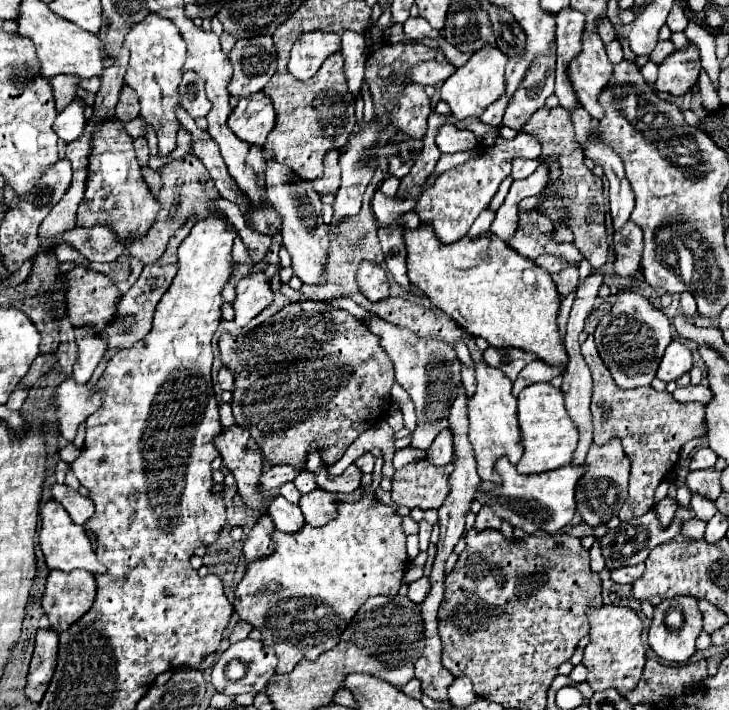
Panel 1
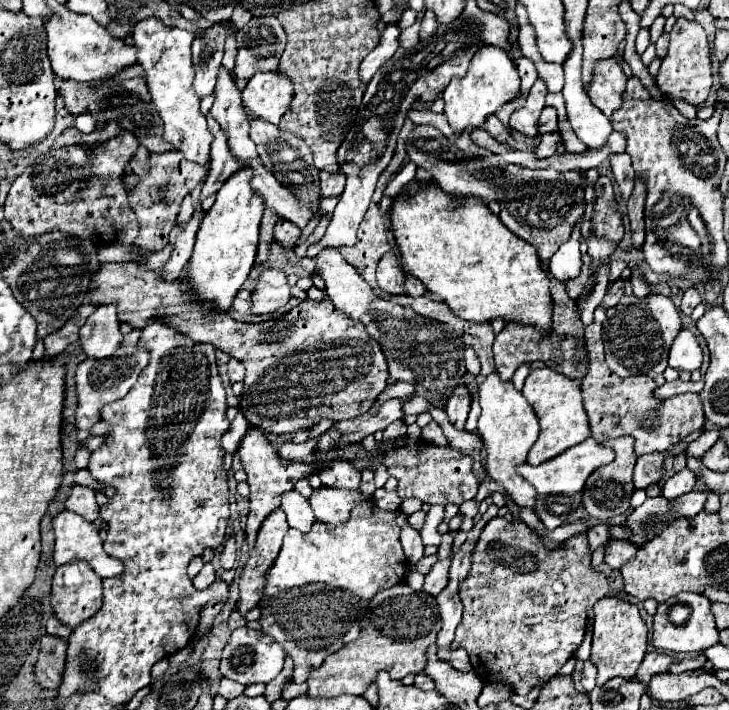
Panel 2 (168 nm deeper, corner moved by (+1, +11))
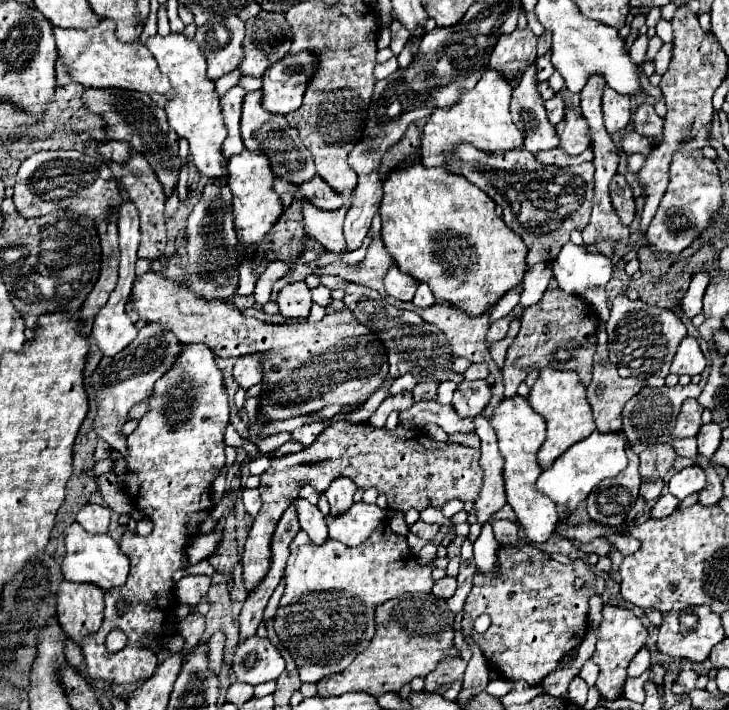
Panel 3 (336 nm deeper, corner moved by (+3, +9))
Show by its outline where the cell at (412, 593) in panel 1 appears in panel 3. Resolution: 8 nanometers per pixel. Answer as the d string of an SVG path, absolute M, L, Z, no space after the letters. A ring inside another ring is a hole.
M444 576L440 580L436 580L434 588L432 588L432 594L438 596L438 598L450 598L456 590L456 578L452 576Z

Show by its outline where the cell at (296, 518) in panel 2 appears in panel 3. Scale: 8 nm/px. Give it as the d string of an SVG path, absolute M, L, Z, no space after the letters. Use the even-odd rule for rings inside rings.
M296 498L292 504L296 508L300 528L310 536L314 544L322 544L328 538L328 530L324 528L324 514L304 498Z

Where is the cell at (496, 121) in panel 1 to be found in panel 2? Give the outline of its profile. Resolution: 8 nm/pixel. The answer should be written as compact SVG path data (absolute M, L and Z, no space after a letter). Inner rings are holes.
M524 56L514 58L514 64L516 64L516 70L518 70L518 74L520 74L520 82L522 82L520 94L526 94L526 92L534 86L534 82L536 82L536 78L538 78L536 66L534 66L532 60L528 60L528 58L524 58Z

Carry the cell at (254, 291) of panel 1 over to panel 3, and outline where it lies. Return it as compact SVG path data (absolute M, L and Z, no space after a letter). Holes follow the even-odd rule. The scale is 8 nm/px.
M290 282L286 284L276 298L280 314L286 318L306 318L312 306L310 290L306 282Z

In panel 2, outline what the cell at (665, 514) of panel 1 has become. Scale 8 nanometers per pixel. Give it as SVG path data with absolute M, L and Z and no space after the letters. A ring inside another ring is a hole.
M682 468L680 472L676 472L670 478L666 478L666 482L662 484L662 496L668 498L668 500L674 500L676 496L688 494L694 488L696 480L698 478L690 468Z

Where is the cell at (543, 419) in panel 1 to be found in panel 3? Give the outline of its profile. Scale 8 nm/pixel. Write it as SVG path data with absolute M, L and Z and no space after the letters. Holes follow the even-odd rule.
M554 368L540 370L540 376L528 394L528 402L544 418L548 430L546 442L538 450L538 464L542 468L548 468L556 460L556 456L566 452L572 444L588 438L596 430L592 410L586 400L586 388L580 384L574 372L560 372Z

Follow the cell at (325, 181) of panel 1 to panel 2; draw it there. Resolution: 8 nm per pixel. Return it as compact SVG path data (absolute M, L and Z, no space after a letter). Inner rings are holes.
M320 172L320 196L328 198L328 196L340 196L344 192L344 174L336 172Z

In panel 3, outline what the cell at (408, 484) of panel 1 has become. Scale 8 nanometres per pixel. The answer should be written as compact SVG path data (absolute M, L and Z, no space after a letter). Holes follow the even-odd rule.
M334 422L318 438L298 454L286 454L280 458L270 458L270 468L260 474L260 496L262 508L248 532L248 540L242 554L244 566L244 584L246 590L252 590L264 570L268 570L270 554L268 542L272 530L280 520L280 514L292 504L292 498L298 496L302 484L312 484L324 492L332 480L338 476L352 478L358 488L378 488L388 496L388 508L406 512L410 508L424 510L428 506L442 508L448 500L458 498L462 502L476 502L480 486L484 480L484 470L480 468L480 450L432 440L424 430L404 430L398 426L392 432L374 430L368 422L364 424L346 424Z

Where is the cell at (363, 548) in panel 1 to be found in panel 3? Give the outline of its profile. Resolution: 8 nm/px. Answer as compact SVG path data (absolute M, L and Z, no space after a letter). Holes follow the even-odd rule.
M390 524L378 526L366 542L360 546L346 546L342 542L336 542L328 538L324 544L316 546L310 542L310 538L300 530L296 538L290 544L290 558L284 568L284 582L286 590L284 596L280 598L280 606L274 616L274 630L282 642L282 646L292 654L300 680L302 682L318 682L320 678L328 674L336 674L344 668L350 666L350 662L368 646L368 642L374 636L374 610L390 600L396 598L404 592L430 592L434 586L434 580L430 576L430 564L420 566L408 564L410 562L410 548L404 536L394 534Z

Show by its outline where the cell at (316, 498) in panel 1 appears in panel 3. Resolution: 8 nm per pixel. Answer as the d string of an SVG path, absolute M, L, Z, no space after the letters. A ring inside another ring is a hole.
M354 502L346 512L326 516L328 536L344 542L346 546L358 546L372 534L372 530L376 530L376 526L384 522L384 518L386 510L378 504Z

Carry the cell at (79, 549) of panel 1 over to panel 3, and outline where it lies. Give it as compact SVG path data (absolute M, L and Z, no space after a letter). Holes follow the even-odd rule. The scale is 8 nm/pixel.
M80 524L66 526L64 532L66 542L66 556L62 558L62 574L70 582L92 582L100 586L102 590L110 590L116 586L122 586L128 578L130 562L128 556L120 552L118 542L114 542L108 534L88 534Z

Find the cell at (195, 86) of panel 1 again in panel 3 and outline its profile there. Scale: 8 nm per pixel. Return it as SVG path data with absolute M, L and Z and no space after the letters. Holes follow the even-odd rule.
M238 16L208 18L206 24L198 26L194 42L208 62L208 78L218 80L238 68L242 58L242 40L244 22Z

